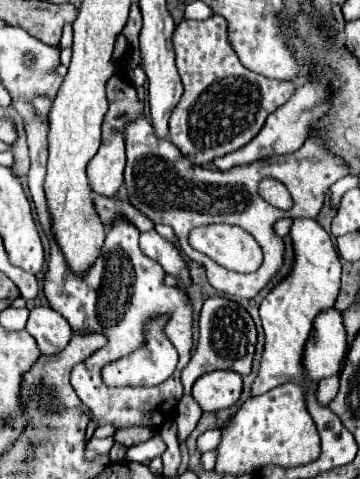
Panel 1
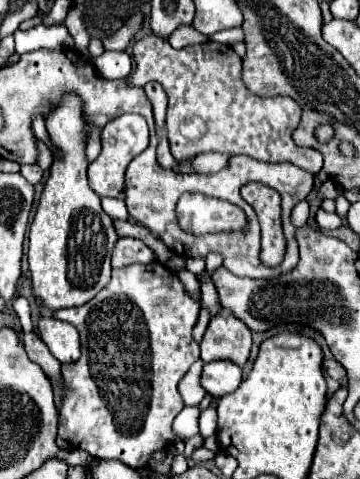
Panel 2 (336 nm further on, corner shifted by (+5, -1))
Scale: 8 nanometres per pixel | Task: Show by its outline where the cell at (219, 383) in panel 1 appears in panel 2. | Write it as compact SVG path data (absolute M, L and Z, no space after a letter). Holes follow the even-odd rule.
M229 360L207 362L203 366L201 384L213 398L221 398L241 384L241 368Z

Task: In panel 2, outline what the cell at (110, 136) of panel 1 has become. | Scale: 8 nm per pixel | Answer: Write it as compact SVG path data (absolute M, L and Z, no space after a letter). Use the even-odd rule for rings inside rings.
M123 114L115 120L111 120L103 130L103 148L99 158L89 164L87 178L89 186L95 190L97 196L109 196L109 198L125 198L125 170L129 162L141 154L149 144L149 129L144 117L138 114Z

